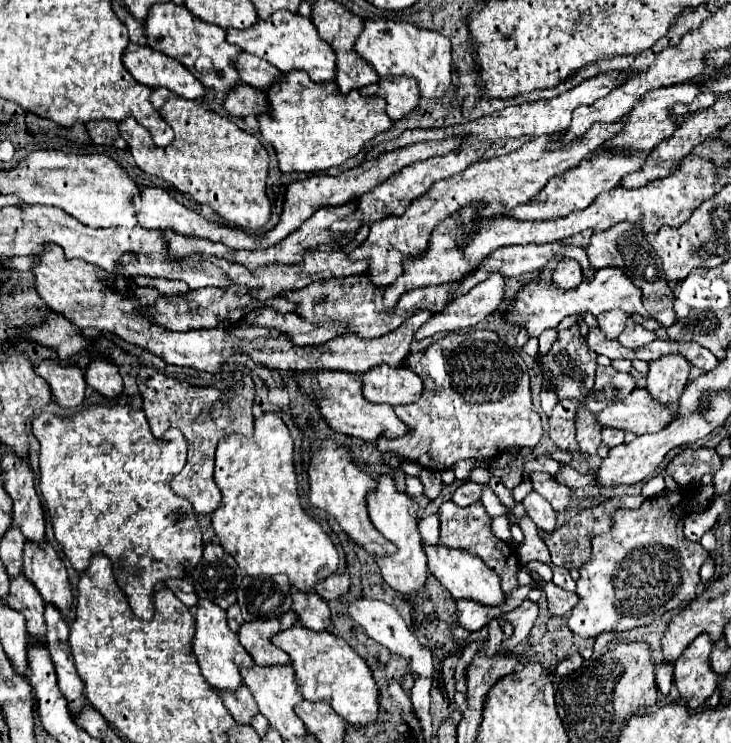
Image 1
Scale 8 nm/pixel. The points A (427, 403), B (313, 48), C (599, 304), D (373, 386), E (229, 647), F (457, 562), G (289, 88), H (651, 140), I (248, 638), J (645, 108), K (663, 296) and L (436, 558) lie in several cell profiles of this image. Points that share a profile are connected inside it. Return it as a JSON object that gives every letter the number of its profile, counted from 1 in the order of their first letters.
{"A":1,"B":2,"C":3,"D":4,"E":5,"F":6,"G":7,"H":8,"I":9,"J":8,"K":10,"L":6}

